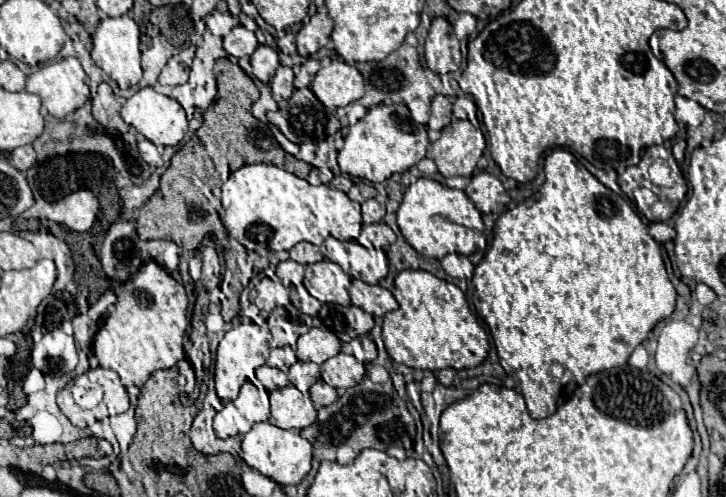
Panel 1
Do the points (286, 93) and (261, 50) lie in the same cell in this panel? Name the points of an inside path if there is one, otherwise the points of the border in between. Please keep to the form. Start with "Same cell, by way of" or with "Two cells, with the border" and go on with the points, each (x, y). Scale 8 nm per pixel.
Two cells, with the border (269, 84), (269, 82), (274, 78), (276, 71), (280, 68), (281, 65)

